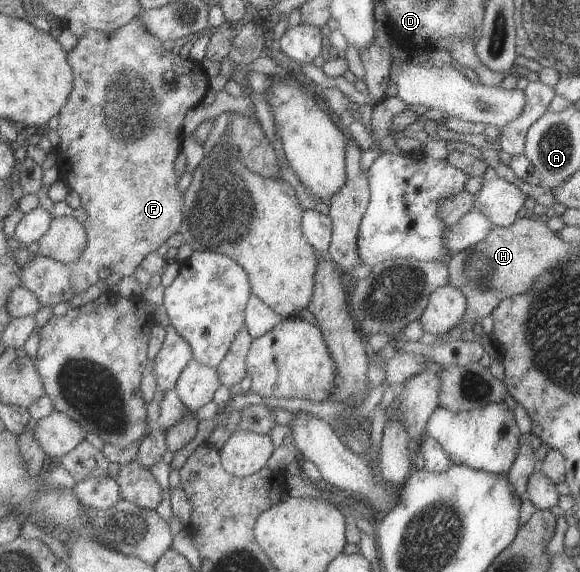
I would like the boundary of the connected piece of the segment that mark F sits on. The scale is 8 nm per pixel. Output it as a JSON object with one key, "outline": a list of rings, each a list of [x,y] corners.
{"outline":[[[139,17],[134,18],[130,23],[127,23],[115,32],[104,33],[89,31],[86,35],[78,39],[78,45],[67,53],[67,62],[70,64],[73,71],[73,88],[66,105],[60,110],[60,124],[57,128],[57,132],[62,142],[56,147],[56,164],[60,179],[65,182],[70,191],[76,191],[80,195],[81,206],[88,211],[88,218],[83,223],[87,231],[88,247],[77,262],[63,264],[54,259],[36,254],[32,262],[21,270],[22,285],[36,296],[42,307],[54,307],[62,302],[70,303],[75,295],[84,293],[90,286],[99,282],[98,271],[101,267],[109,268],[112,272],[118,273],[121,277],[135,274],[141,261],[144,260],[148,254],[158,250],[171,236],[181,230],[184,217],[184,196],[183,192],[178,188],[178,183],[181,178],[178,178],[178,174],[176,174],[174,162],[181,153],[183,146],[183,120],[188,110],[194,110],[203,103],[203,99],[210,89],[210,79],[207,77],[203,66],[198,62],[191,61],[190,59],[185,60],[173,54],[168,44],[164,44],[164,42],[148,32]]]}

